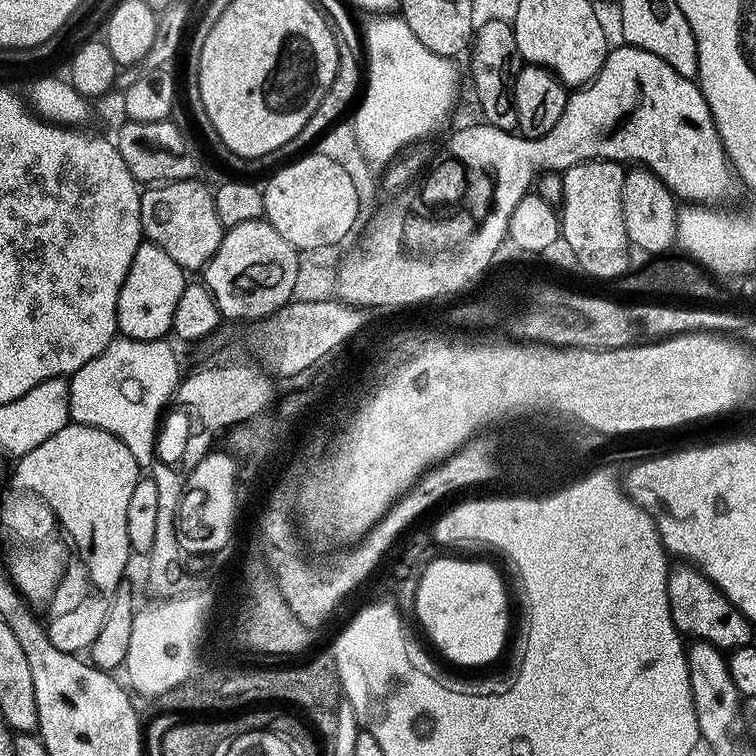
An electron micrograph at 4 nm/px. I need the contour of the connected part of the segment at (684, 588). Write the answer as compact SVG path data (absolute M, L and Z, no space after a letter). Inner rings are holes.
M687 562L677 563L669 571L668 601L674 626L685 637L692 640L705 640L721 650L733 650L753 643L754 629L748 619L741 612L735 611L732 603L716 586Z

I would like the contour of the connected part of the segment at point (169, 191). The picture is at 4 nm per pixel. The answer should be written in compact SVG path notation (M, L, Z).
M199 179L172 180L168 184L148 186L140 193L140 231L146 237L147 243L162 246L174 262L183 268L185 273L199 273L214 258L218 246L222 242L226 229L218 222L218 210L214 210L213 189L199 184Z

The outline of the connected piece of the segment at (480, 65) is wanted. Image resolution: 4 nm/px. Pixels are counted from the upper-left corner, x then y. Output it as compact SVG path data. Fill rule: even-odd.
M506 21L488 22L475 29L474 39L470 45L472 56L472 92L480 103L480 112L485 121L498 130L516 132L516 107L512 101L512 82L514 67L512 59L517 59L516 31Z

